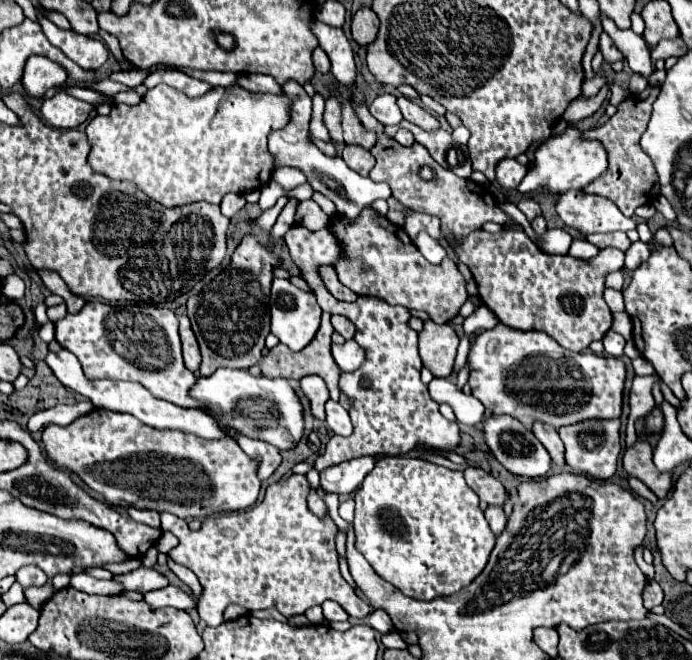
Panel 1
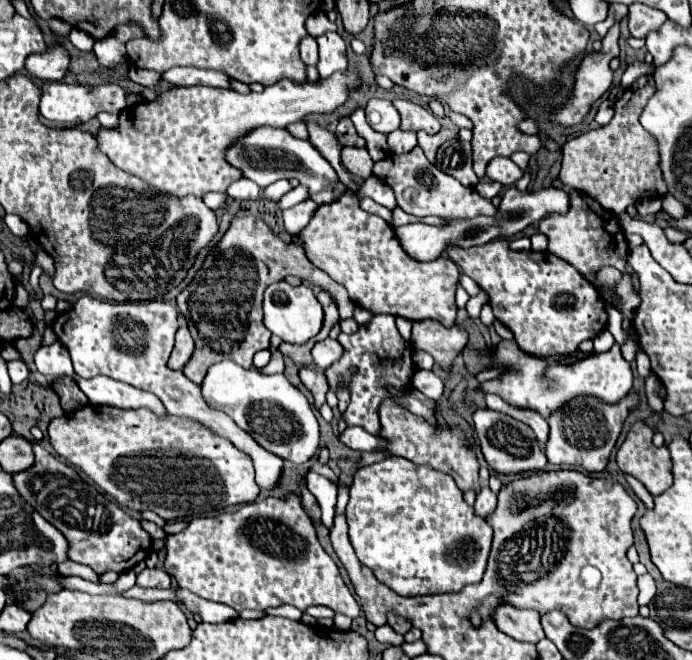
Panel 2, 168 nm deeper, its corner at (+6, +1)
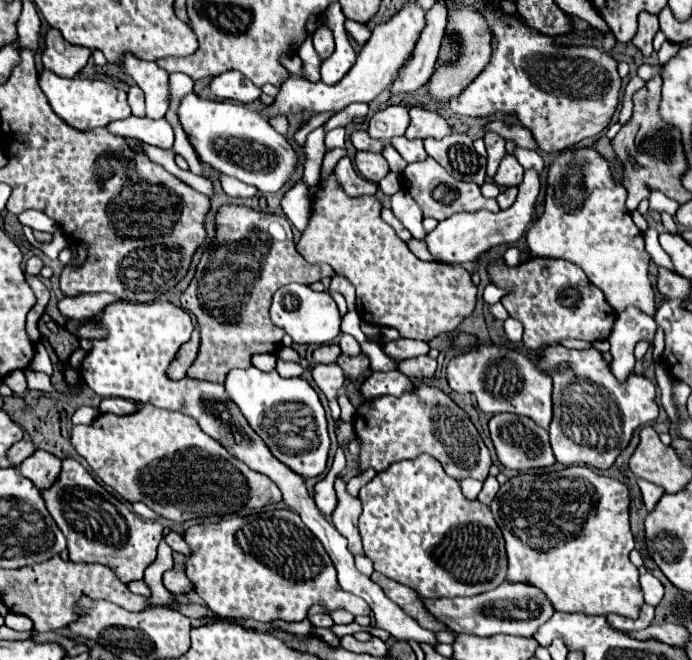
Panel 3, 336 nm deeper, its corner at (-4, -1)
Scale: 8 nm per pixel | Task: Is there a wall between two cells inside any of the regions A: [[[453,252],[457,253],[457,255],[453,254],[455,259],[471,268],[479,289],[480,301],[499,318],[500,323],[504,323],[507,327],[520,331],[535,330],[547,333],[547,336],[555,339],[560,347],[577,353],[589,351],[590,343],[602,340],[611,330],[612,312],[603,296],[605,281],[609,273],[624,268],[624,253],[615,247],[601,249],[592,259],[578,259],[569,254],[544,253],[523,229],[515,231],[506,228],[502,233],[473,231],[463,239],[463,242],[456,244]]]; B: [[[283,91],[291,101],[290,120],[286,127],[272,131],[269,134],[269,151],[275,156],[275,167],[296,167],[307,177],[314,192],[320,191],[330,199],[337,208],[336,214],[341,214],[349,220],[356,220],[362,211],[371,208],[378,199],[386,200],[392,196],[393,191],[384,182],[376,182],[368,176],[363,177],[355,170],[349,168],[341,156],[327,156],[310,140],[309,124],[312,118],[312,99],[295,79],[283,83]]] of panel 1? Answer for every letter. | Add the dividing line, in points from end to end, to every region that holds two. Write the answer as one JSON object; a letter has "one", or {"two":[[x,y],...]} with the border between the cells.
{"A":"one","B":"one"}

